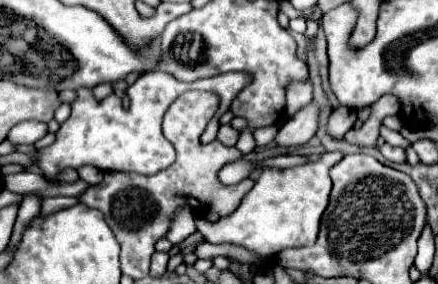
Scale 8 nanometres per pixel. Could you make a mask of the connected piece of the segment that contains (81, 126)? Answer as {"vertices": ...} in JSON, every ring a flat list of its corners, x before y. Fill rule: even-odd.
{"vertices":[[156,69,141,75,127,89,130,100,128,109,122,107,120,97,116,93,108,95,106,99,102,99,102,103,98,103,92,97,90,89,80,89,78,99,72,103,72,115,68,117,68,121,60,125,56,141,38,151,38,165,46,177,54,177,66,167,78,169,82,165,92,165,100,171,132,171,140,175,154,175,170,167,176,159,174,145,168,143,168,139,162,133,162,117,168,111,168,105,172,105,172,101,180,93,188,89,204,89,220,95,220,109,216,111,216,117,212,117,212,121,208,123,206,131,200,137,200,143,210,143,216,139,216,133,220,129,220,117,230,109,234,97,250,83,252,75,248,73,224,73,184,83]]}

